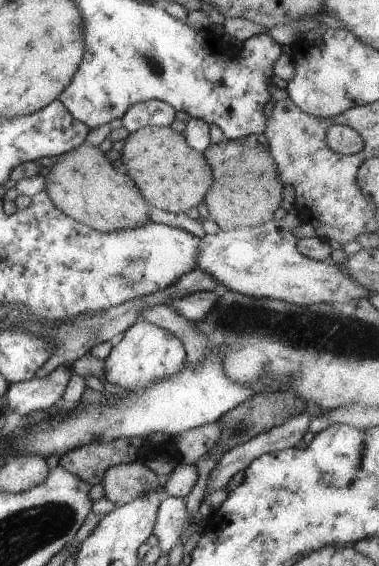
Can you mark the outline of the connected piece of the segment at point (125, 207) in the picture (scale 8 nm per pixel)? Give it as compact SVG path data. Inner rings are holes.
M86 141L58 156L58 163L51 167L43 189L60 212L92 230L124 230L150 221L148 209L151 205L134 180L128 174L118 172L99 147L90 146Z

